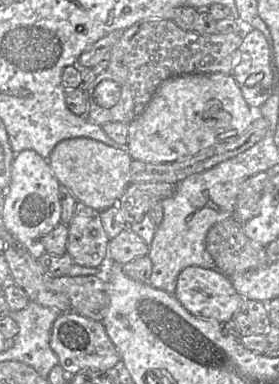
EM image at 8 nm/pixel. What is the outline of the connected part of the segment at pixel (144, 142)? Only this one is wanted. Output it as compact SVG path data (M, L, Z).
M232 74L172 76L155 91L145 110L128 124L126 150L132 160L162 164L188 159L203 149L244 133L253 118Z

